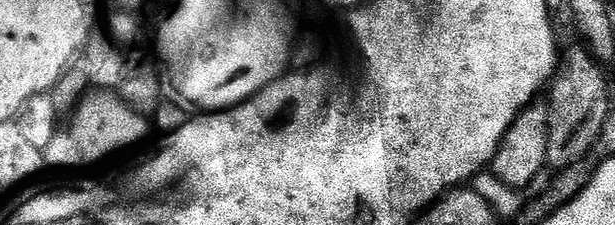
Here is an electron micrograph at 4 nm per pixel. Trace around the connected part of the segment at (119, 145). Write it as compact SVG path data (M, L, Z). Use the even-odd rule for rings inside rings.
M94 92L78 103L78 109L47 144L44 162L50 166L90 166L117 150L134 146L146 134L147 119L122 103L110 92Z

